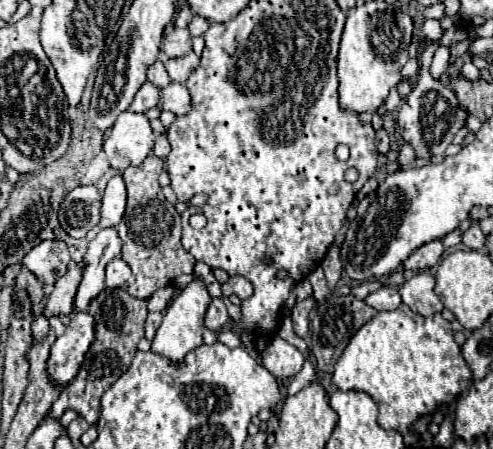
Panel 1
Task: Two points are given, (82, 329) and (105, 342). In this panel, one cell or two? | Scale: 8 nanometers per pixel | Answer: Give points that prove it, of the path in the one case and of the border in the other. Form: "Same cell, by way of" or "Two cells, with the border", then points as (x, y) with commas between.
Two cells, with the border (60, 388), (69, 384), (78, 375), (85, 357), (95, 342), (95, 318), (91, 317), (90, 311), (87, 311)

